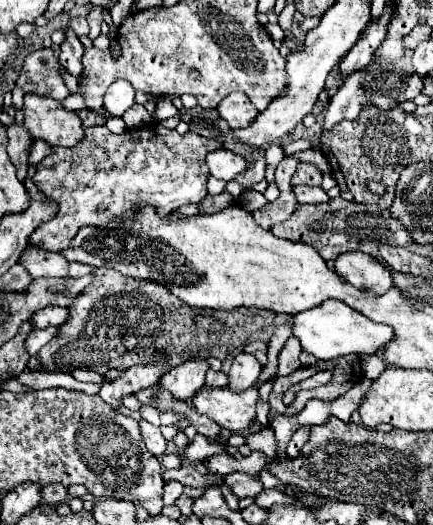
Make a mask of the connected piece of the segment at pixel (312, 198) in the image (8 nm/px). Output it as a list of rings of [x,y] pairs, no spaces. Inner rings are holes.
[[[297,185],[297,187],[293,187],[293,193],[297,197],[297,203],[325,203],[325,201],[329,201],[327,193],[321,187]]]

